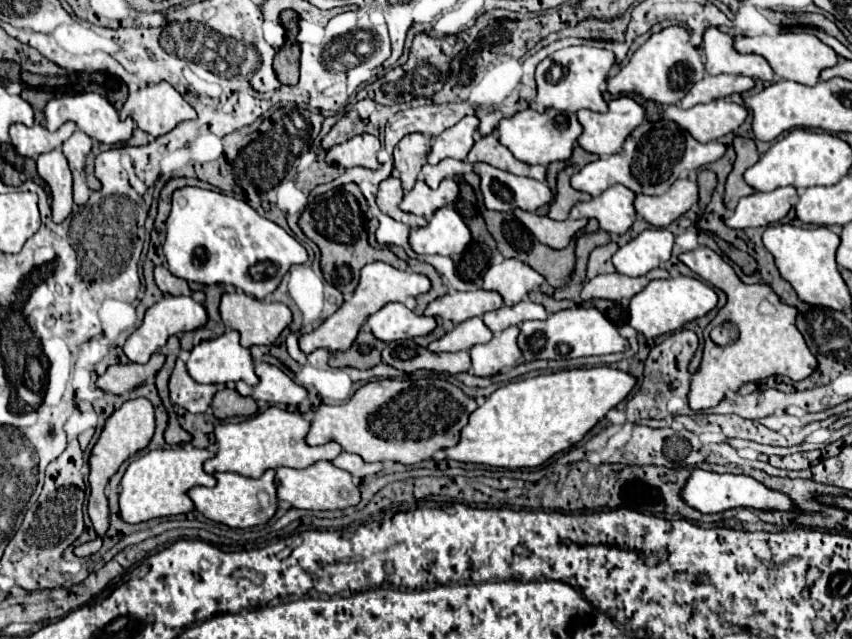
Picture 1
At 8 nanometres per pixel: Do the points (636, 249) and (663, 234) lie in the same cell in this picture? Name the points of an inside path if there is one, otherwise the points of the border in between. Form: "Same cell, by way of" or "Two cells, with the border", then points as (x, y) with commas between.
Same cell, by way of (649, 245)

